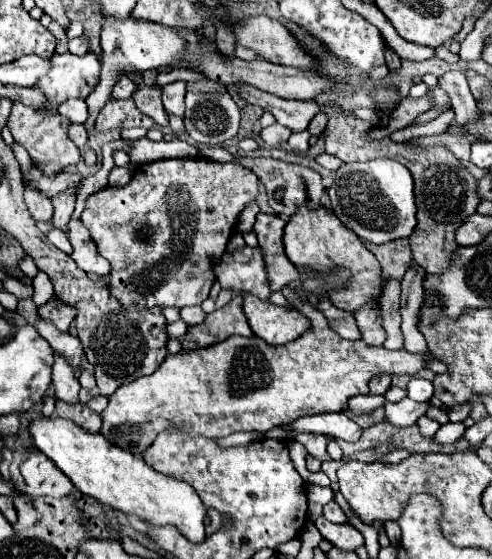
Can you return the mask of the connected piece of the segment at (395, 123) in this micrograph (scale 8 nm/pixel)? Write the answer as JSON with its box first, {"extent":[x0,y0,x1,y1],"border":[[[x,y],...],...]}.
{"extent":[369,94,433,139],"border":[[[427,94],[414,99],[410,96],[401,100],[399,106],[391,113],[389,125],[386,129],[374,129],[369,134],[370,139],[383,139],[399,129],[413,124],[414,119],[433,107],[433,101]]]}

